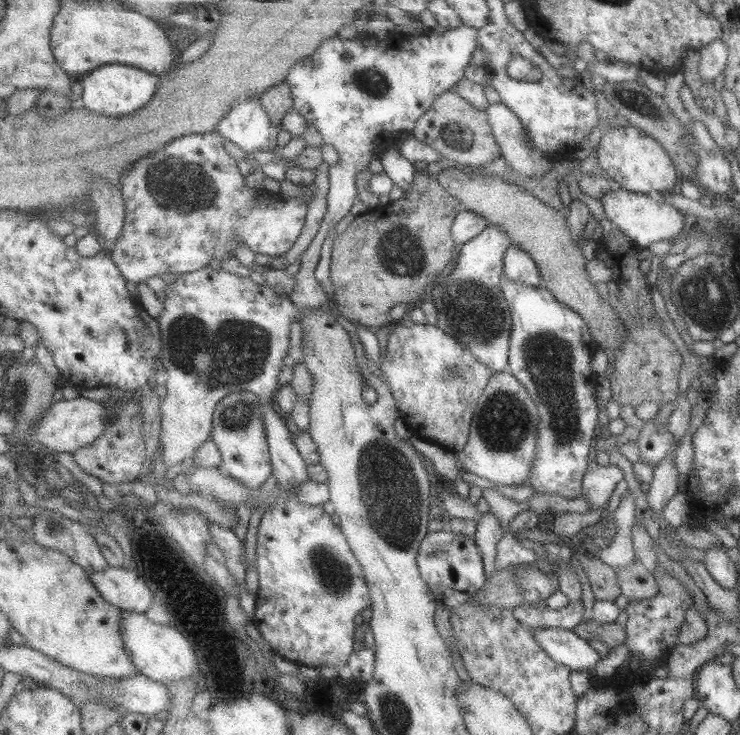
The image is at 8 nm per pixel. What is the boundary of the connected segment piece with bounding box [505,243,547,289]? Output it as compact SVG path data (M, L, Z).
M513 244L506 255L506 274L512 280L526 282L525 284L546 289L546 280L542 276L542 270L534 260L534 256L524 250L520 244Z

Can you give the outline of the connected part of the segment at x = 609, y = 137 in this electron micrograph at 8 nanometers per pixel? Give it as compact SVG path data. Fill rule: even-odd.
M635 126L611 127L598 145L598 161L604 174L614 185L630 192L660 196L678 184L680 173L668 152L654 138Z

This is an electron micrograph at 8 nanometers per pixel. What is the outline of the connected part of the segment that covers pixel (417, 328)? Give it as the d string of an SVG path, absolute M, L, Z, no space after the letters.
M412 319L401 321L393 327L387 355L380 369L387 377L399 408L403 412L402 417L414 436L442 444L456 452L468 446L476 408L494 372L484 362L478 360L478 356L458 336L452 336L444 328L440 328L439 324L418 324Z

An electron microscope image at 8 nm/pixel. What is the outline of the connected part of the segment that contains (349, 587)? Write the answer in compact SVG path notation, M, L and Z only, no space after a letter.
M264 402L262 412L266 416L266 426L269 429L274 476L278 481L280 492L279 504L266 512L261 520L258 532L257 567L260 575L259 609L254 624L259 628L263 637L273 645L273 648L286 659L297 664L313 668L334 666L342 673L348 673L350 659L353 658L356 644L356 618L362 610L373 608L373 589L366 578L366 568L362 567L349 537L342 526L334 522L324 505L308 505L297 500L297 494L304 484L311 481L308 461L302 455L294 441L294 434L288 428L286 419L282 418L282 410L271 402Z

